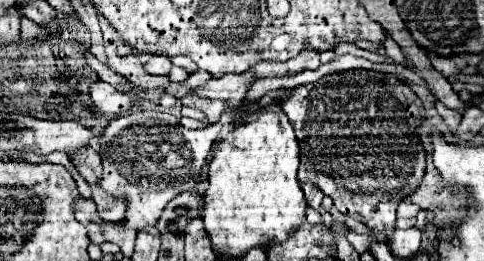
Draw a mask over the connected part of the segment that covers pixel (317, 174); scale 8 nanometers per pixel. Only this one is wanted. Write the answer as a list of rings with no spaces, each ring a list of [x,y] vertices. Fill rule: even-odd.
[[[352,69],[344,73],[326,75],[310,85],[296,87],[290,95],[280,99],[282,111],[288,115],[298,143],[300,143],[300,169],[298,181],[316,185],[324,195],[332,197],[334,207],[354,217],[356,221],[368,225],[374,231],[390,237],[396,223],[396,207],[422,183],[424,177],[424,159],[426,151],[420,141],[420,125],[426,117],[422,101],[416,93],[398,77]],[[374,171],[394,171],[390,175],[374,175]]]

